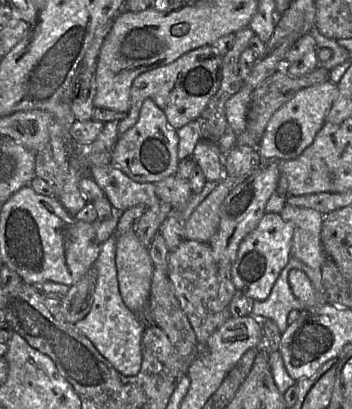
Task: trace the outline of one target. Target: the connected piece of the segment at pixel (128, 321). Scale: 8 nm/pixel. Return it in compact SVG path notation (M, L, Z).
M114 235L101 244L99 256L94 263L97 280L92 307L88 315L75 326L120 374L132 377L140 372L142 366L141 342L146 325L123 302L117 278L116 255L117 245Z

